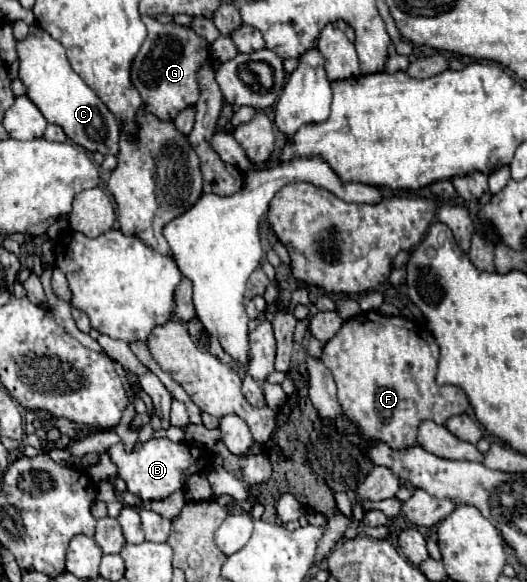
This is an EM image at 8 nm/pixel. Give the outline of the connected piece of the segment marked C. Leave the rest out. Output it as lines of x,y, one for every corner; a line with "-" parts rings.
34,23
26,39
16,41
16,53
20,63
18,79
26,85
26,95
30,97
30,101
34,101
34,105
38,105
38,109
42,109
46,121
62,127
72,143
82,145
88,151
116,155
120,137
118,121
98,97
98,93
94,93
94,89
90,89
82,81
82,77
74,73
74,69
68,63
66,49

